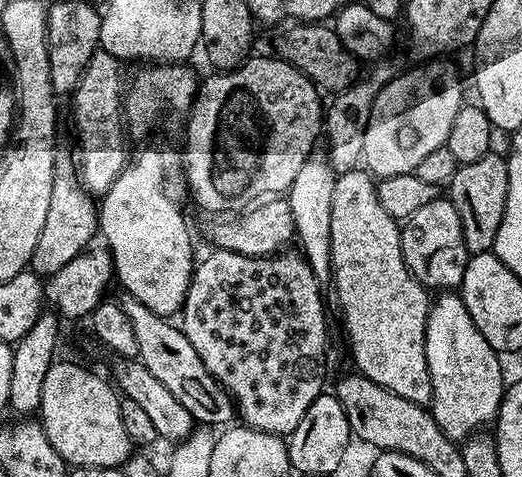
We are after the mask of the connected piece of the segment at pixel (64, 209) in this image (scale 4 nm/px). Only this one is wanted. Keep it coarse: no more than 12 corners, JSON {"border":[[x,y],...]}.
{"border":[[58,153],[50,206],[29,261],[49,275],[99,232],[95,198]]}

